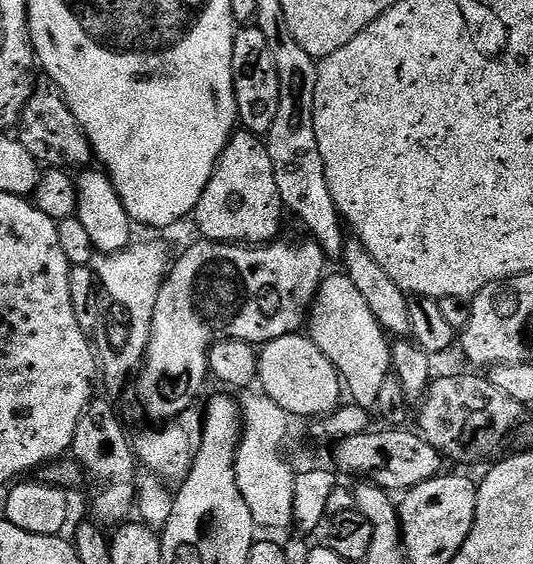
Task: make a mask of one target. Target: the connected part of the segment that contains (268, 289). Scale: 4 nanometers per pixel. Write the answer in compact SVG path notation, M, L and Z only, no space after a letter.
M276 239L266 245L256 245L248 247L238 243L224 243L221 241L204 241L196 240L196 245L191 245L179 258L174 258L173 264L170 266L169 272L163 279L163 286L159 288L159 292L155 295L155 306L153 307L153 319L151 320L151 334L147 340L147 352L144 353L142 362L137 370L135 381L135 397L139 400L139 405L143 408L143 413L147 417L152 417L155 423L167 423L172 419L179 419L179 416L190 407L195 401L195 396L203 389L203 384L209 381L209 370L207 368L207 360L209 359L209 351L212 345L217 341L248 341L250 345L259 347L264 343L273 339L281 339L290 333L299 333L304 328L308 319L308 313L311 305L314 303L315 296L318 293L319 285L325 276L323 264L325 258L321 247L317 242L304 239L296 245L290 245L284 239Z

